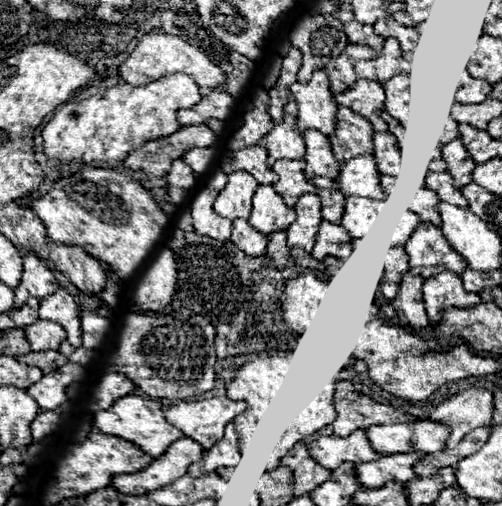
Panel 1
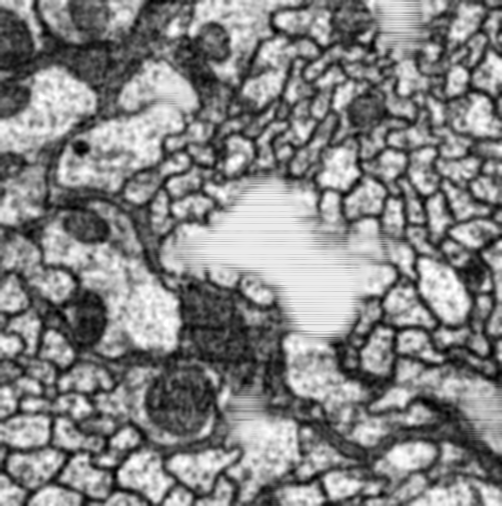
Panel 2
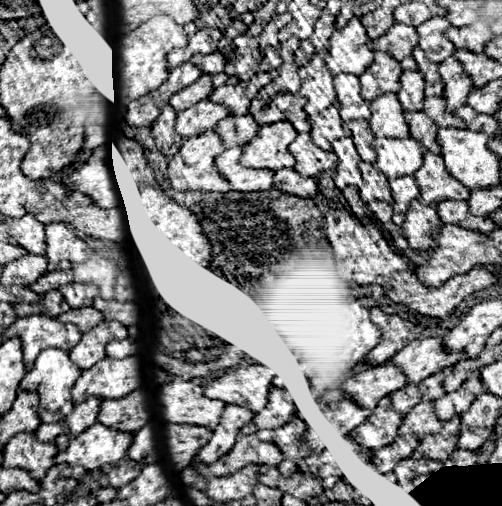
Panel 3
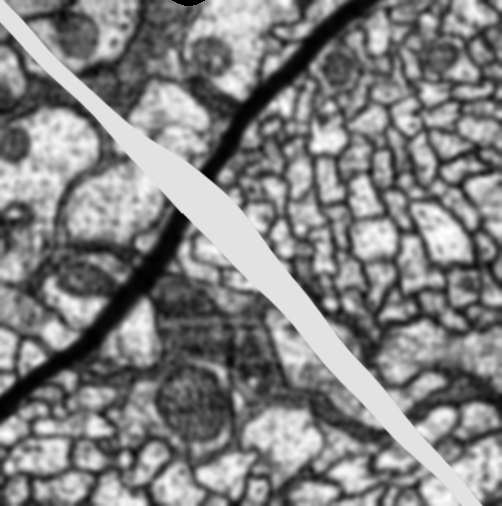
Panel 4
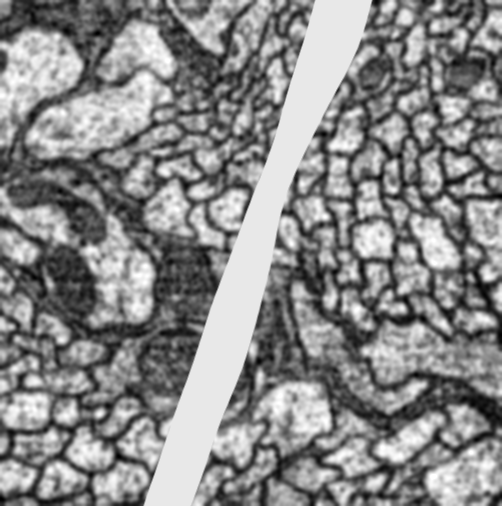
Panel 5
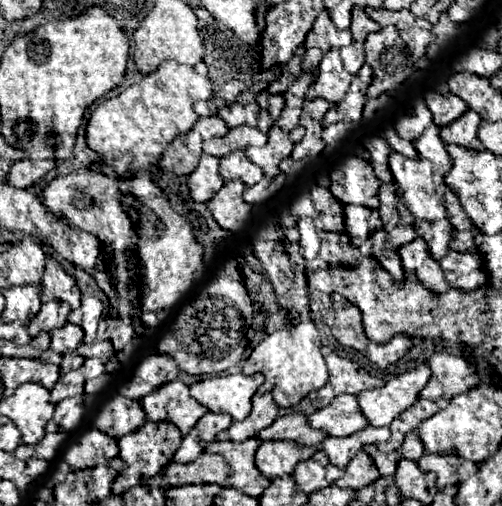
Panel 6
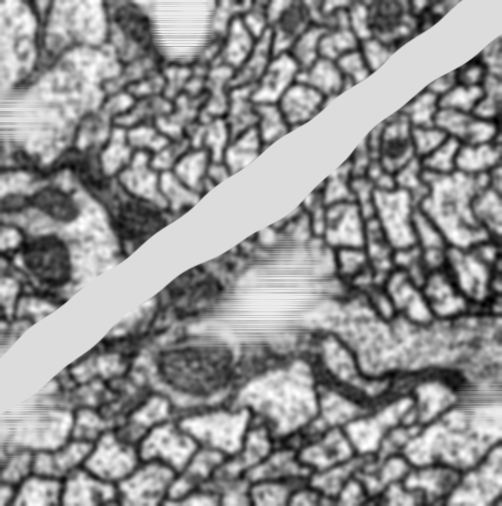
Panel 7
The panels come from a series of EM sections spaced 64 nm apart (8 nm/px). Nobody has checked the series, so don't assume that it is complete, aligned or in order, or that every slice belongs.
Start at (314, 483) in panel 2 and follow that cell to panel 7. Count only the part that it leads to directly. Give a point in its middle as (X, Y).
(284, 464)

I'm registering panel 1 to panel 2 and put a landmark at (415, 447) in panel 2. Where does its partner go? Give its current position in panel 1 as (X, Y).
(466, 397)

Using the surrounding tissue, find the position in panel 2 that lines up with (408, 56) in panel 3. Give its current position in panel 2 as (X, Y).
(392, 179)

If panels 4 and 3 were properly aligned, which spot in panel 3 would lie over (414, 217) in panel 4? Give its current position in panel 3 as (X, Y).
(435, 138)

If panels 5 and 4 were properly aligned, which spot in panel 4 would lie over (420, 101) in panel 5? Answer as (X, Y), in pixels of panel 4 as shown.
(394, 88)

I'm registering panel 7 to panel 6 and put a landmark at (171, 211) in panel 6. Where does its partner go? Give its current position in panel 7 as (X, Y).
(88, 195)

